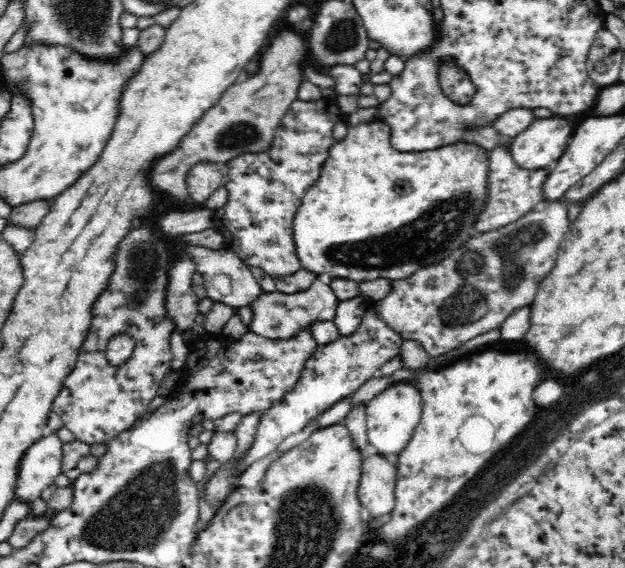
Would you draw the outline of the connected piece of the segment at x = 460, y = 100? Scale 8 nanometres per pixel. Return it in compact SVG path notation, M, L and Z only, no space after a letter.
M442 62L438 68L438 83L444 94L458 104L468 104L475 93L474 83L455 62Z

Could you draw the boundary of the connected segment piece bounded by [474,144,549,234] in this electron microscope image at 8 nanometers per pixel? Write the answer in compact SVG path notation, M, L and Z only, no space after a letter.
M497 144L489 151L490 168L488 168L488 202L484 210L478 214L474 230L476 234L496 230L507 224L516 222L524 214L534 210L538 202L545 200L543 187L549 169L526 170L516 165L505 145Z

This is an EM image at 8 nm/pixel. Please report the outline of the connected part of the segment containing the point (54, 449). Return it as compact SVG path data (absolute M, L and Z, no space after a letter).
M46 434L26 450L20 462L14 499L30 504L56 476L63 474L62 444L56 434Z

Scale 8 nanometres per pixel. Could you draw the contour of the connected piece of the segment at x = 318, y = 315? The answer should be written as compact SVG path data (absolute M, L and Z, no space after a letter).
M317 278L312 282L312 286L304 292L292 294L278 290L271 293L263 292L250 304L253 315L249 330L258 336L272 340L292 338L293 334L309 327L314 322L333 320L339 301L332 287L329 284L322 283Z

